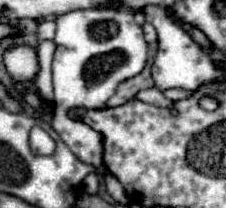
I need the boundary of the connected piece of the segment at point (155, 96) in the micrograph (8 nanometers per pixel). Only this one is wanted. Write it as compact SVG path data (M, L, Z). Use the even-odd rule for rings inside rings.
M155 87L137 93L137 99L145 101L145 103L151 103L151 105L157 105L157 107L169 107L169 109L173 109L173 103L159 89L155 89Z

